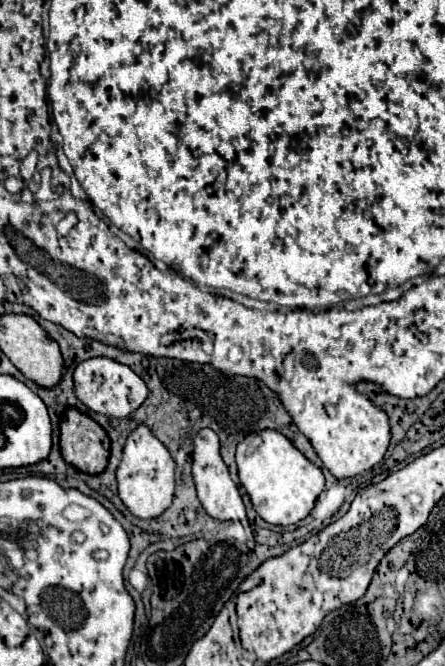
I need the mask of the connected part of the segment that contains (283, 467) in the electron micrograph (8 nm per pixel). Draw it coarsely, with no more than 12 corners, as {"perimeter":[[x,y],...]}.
{"perimeter":[[280,432],[236,448],[240,484],[274,526],[304,520],[322,470]]}

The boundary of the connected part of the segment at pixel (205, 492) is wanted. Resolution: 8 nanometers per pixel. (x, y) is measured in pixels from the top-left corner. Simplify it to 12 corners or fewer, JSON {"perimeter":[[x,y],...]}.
{"perimeter":[[214,430],[194,438],[198,498],[220,522],[246,520]]}

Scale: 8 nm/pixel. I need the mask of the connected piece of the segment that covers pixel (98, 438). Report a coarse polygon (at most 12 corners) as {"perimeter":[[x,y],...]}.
{"perimeter":[[68,408],[62,458],[80,472],[108,464],[110,438],[90,416]]}

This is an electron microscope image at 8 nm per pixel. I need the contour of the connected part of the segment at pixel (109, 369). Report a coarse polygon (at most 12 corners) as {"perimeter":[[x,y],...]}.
{"perimeter":[[110,358],[80,362],[74,394],[92,412],[124,418],[148,396]]}

